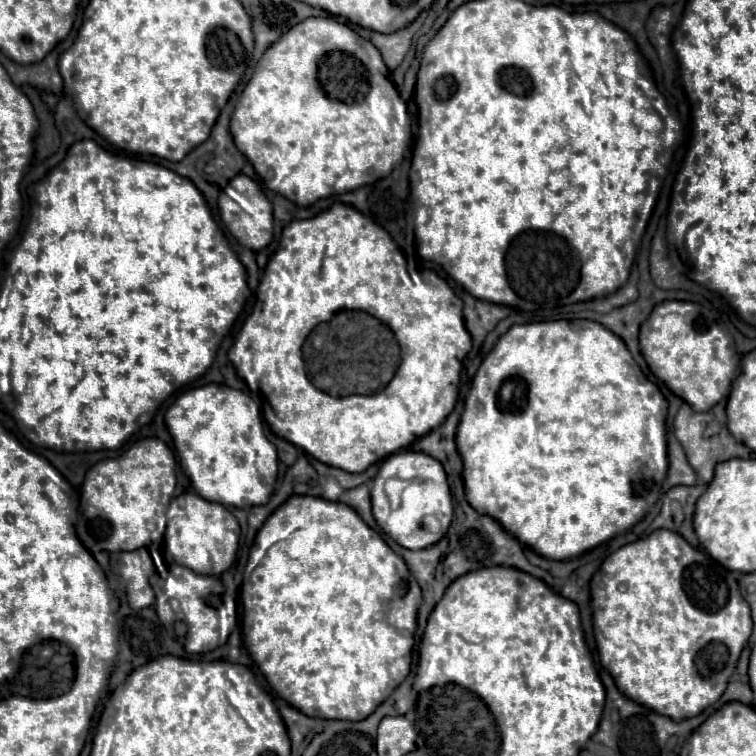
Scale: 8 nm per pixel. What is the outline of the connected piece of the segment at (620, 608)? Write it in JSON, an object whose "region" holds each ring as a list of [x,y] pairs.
{"region":[[[656,530],[650,536],[636,540],[632,544],[622,546],[620,550],[616,550],[596,572],[590,582],[592,588],[592,616],[594,638],[596,638],[596,646],[598,646],[598,654],[600,654],[600,664],[612,674],[612,678],[616,680],[618,690],[628,696],[630,700],[658,712],[664,714],[672,720],[686,720],[686,718],[694,718],[698,716],[704,708],[708,708],[710,704],[714,704],[726,690],[726,684],[738,664],[740,652],[744,648],[744,644],[748,642],[750,634],[752,634],[752,616],[750,616],[750,606],[744,600],[744,596],[740,594],[738,582],[732,578],[730,570],[722,568],[718,562],[714,562],[712,558],[708,558],[702,550],[692,548],[682,536],[678,536],[676,532],[670,530]]]}

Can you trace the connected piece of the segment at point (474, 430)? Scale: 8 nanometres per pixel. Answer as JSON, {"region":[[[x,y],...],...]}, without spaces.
{"region":[[[587,319],[514,324],[506,334],[498,338],[492,352],[480,364],[472,380],[472,388],[468,392],[464,412],[457,427],[456,444],[464,462],[462,476],[464,476],[466,500],[478,514],[492,516],[506,528],[506,532],[516,536],[522,544],[530,546],[534,552],[538,552],[544,558],[570,560],[590,548],[596,548],[598,544],[610,540],[618,532],[624,532],[632,528],[636,522],[640,522],[660,496],[662,474],[666,478],[666,470],[668,470],[665,430],[667,404],[656,384],[650,384],[650,382],[648,386],[642,384],[640,368],[636,366],[624,340],[614,332],[610,332],[606,326]]]}

